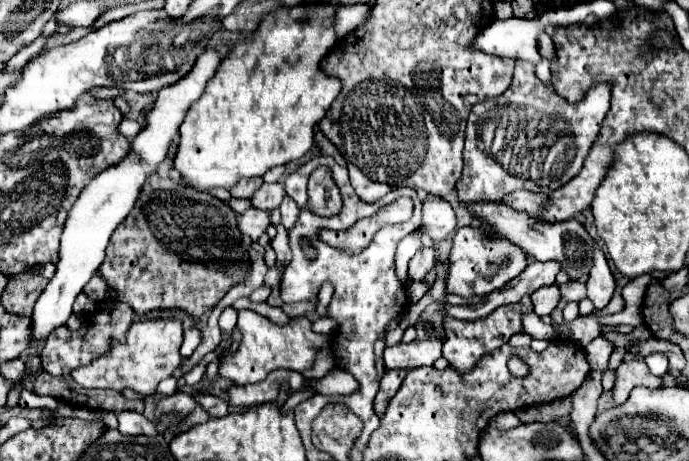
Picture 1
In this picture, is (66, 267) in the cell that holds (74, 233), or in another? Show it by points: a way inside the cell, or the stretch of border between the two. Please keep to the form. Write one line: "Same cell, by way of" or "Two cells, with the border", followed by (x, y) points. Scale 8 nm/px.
Same cell, by way of (74, 250)

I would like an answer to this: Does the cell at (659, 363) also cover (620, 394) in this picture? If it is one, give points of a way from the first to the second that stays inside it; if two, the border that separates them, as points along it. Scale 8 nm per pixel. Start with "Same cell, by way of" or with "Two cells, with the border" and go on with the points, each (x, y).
Two cells, with the border (644, 360), (647, 363), (647, 366), (649, 367), (651, 374), (662, 377)

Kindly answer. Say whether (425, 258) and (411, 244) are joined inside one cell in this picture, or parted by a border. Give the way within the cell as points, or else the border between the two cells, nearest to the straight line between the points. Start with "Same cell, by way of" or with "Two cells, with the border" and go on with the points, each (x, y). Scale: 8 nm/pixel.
Two cells, with the border (412, 281), (412, 278), (409, 276), (408, 273), (408, 265), (411, 261), (411, 258), (413, 258), (413, 256), (415, 256), (415, 254), (423, 247)

